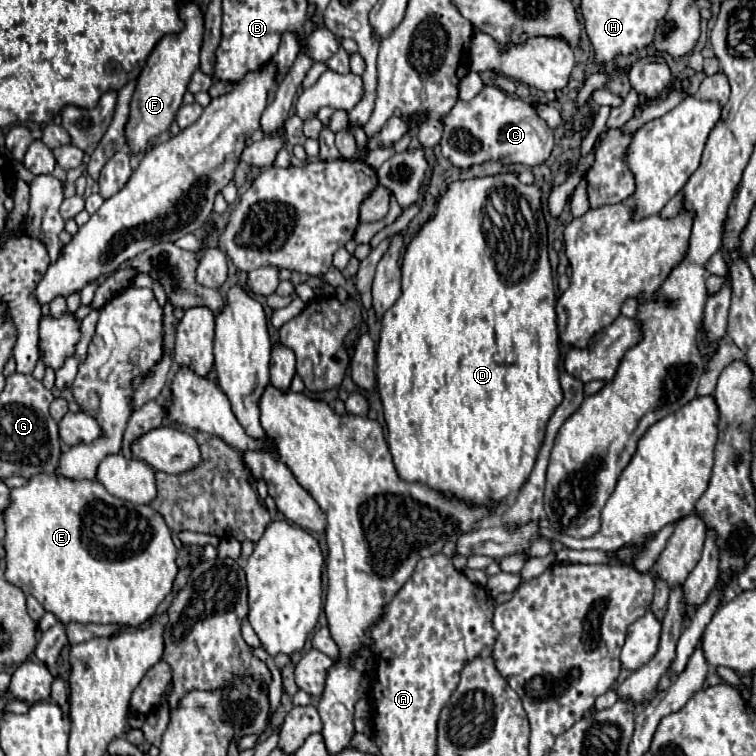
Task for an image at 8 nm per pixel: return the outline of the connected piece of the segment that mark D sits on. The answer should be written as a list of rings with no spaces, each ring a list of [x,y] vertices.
[[[499,173],[489,177],[473,177],[453,181],[437,197],[433,217],[419,229],[409,241],[401,261],[401,297],[395,301],[381,319],[381,335],[377,347],[377,385],[385,409],[387,443],[393,455],[395,469],[405,481],[421,481],[449,497],[459,497],[471,505],[489,505],[491,501],[507,501],[515,495],[539,453],[545,427],[555,407],[563,401],[559,387],[559,335],[555,315],[555,289],[551,263],[547,253],[547,223],[541,205],[541,189],[537,185],[525,185],[517,179],[517,173]]]

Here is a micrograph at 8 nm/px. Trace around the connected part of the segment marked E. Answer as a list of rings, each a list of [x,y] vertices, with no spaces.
[[[47,473],[33,475],[27,485],[11,489],[9,505],[3,509],[3,519],[5,519],[5,541],[3,541],[3,545],[5,545],[5,561],[7,561],[5,579],[9,583],[21,587],[25,593],[33,595],[45,607],[45,611],[51,611],[65,625],[71,623],[71,621],[77,621],[77,623],[103,623],[103,625],[105,623],[117,623],[117,625],[135,627],[155,613],[159,603],[171,591],[173,579],[177,575],[175,559],[177,559],[179,549],[175,547],[175,543],[171,539],[171,531],[169,531],[165,519],[149,505],[135,505],[135,503],[113,497],[99,481],[89,481],[89,479],[73,481],[73,479],[61,477],[61,475],[47,475]]]

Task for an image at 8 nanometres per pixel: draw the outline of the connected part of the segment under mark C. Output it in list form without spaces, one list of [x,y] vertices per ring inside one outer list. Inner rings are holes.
[[[485,85],[471,101],[459,99],[441,123],[441,153],[461,169],[487,161],[505,161],[507,165],[523,163],[527,167],[535,167],[543,163],[553,149],[553,133],[547,123],[537,117],[527,101],[507,95],[497,85]]]

